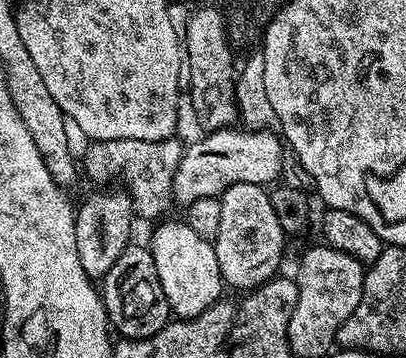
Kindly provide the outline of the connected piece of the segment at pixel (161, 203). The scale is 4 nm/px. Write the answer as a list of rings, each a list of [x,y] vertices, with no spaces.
[[[178,138],[162,139],[161,141],[137,141],[136,139],[105,139],[95,141],[90,144],[85,154],[85,162],[87,161],[87,171],[85,167],[85,175],[95,182],[95,185],[111,185],[114,179],[120,179],[122,186],[125,188],[134,210],[143,219],[158,220],[163,210],[166,209],[168,203],[172,202],[173,196],[173,177],[177,173],[177,169],[181,165],[181,157],[183,156],[184,144],[178,143]]]

